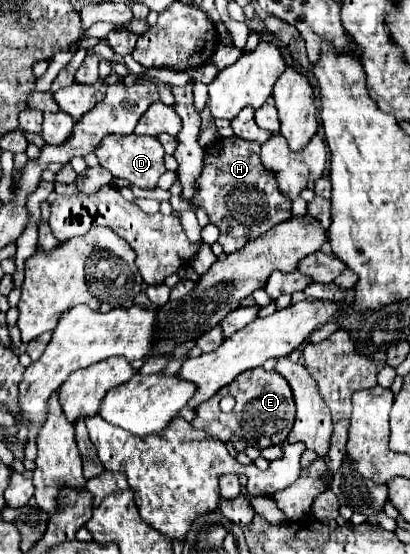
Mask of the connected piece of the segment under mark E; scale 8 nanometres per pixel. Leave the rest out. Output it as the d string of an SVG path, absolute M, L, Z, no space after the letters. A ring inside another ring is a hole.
M263 367L251 369L241 373L237 381L231 381L227 389L221 389L211 401L205 401L195 409L195 419L191 421L193 427L207 431L209 435L221 439L223 443L233 443L237 451L245 451L247 447L267 449L271 445L279 445L287 439L295 419L295 401L291 387L277 371L265 371ZM231 395L237 403L231 413L221 413L219 401L221 397Z

